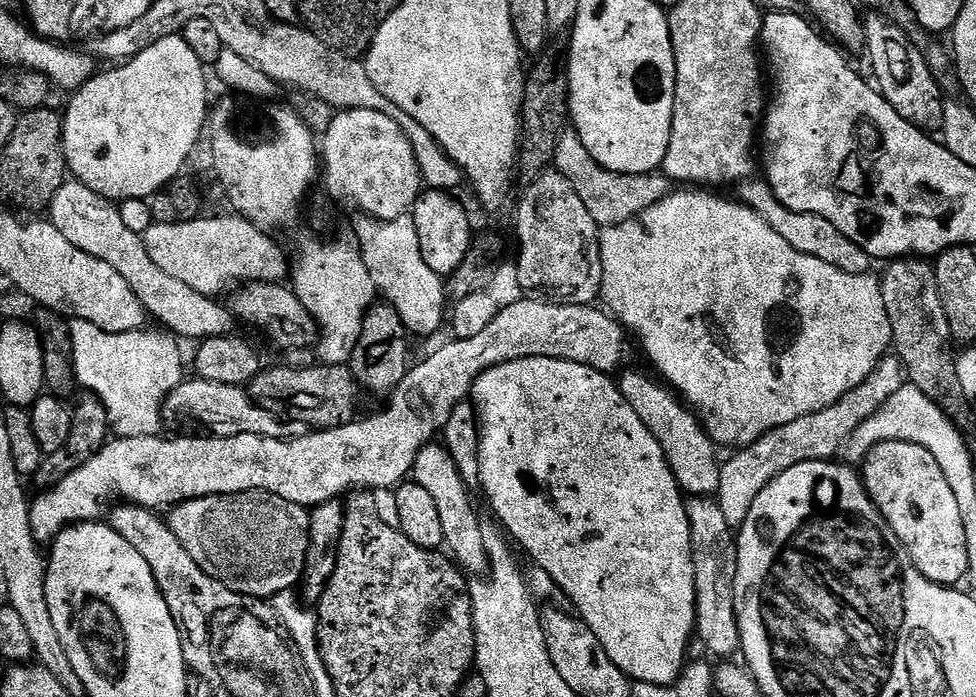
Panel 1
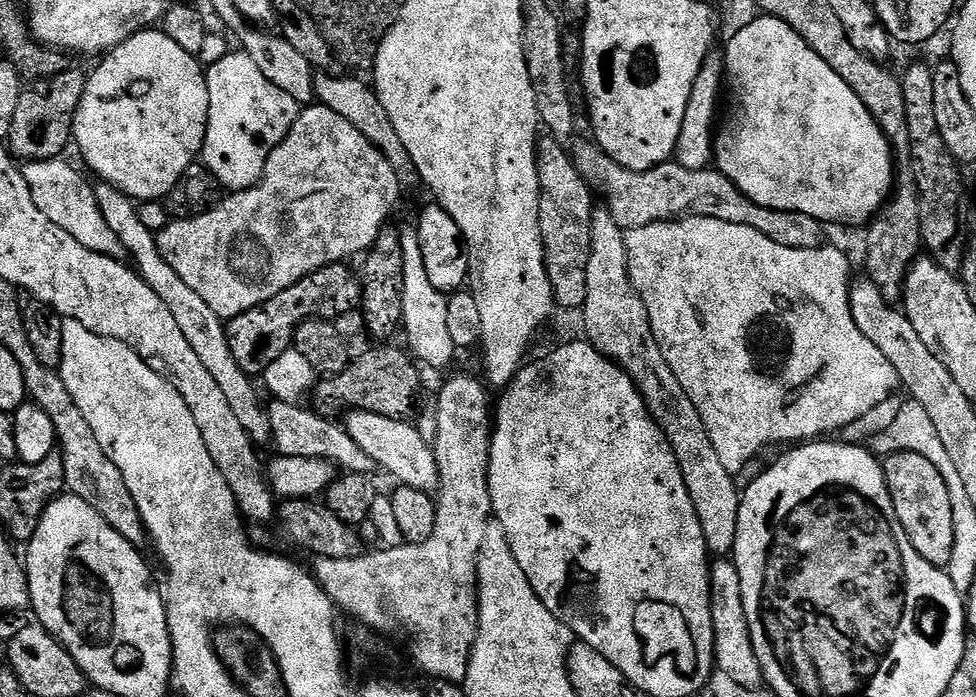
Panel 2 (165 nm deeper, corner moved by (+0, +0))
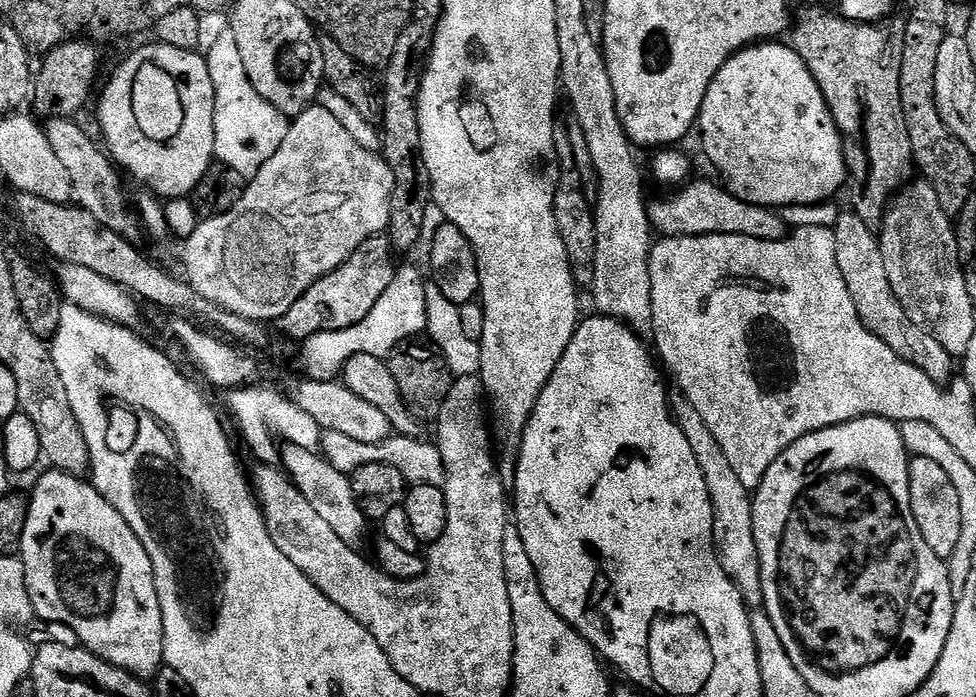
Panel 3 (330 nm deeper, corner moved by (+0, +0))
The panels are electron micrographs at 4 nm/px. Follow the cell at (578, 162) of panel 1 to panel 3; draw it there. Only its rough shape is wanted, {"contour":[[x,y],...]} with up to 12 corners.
{"contour":[[685,183],[647,205],[661,237],[787,237],[775,209],[719,183]]}

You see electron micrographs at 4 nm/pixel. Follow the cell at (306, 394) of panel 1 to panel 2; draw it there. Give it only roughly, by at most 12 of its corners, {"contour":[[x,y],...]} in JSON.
{"contour":[[402,349],[359,353],[315,385],[315,411],[395,420],[420,400],[421,369]]}

